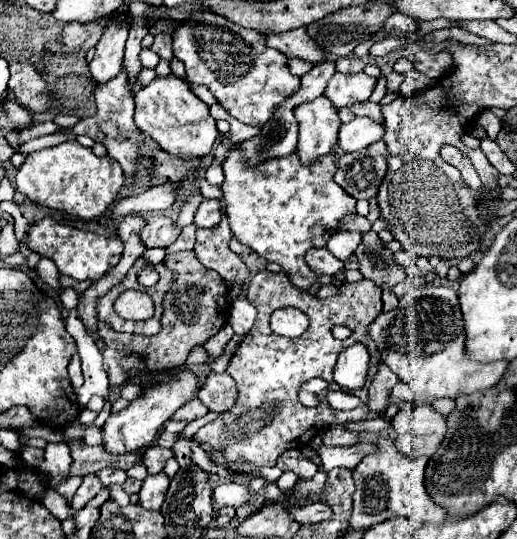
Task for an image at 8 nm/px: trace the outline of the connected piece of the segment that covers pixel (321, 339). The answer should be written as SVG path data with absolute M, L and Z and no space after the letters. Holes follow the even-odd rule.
M262 270L252 276L246 288L246 298L250 304L256 306L258 316L252 326L252 330L244 336L240 342L234 358L228 364L228 374L236 380L238 398L234 408L220 414L214 422L202 426L194 440L200 444L202 450L206 450L210 456L214 452L224 452L224 458L212 458L212 462L220 468L226 468L234 476L260 476L256 470L264 466L276 466L276 460L282 452L290 448L302 448L308 444L316 434L320 434L324 428L332 424L344 424L344 422L358 422L368 416L366 408L366 396L368 396L368 384L374 380L378 366L380 366L380 354L376 352L376 344L368 340L368 334L364 328L382 312L382 290L376 288L370 280L362 280L356 284L342 284L340 294L334 298L312 298L308 292L300 292L298 288L292 288L288 276L282 272L268 272ZM294 306L300 308L308 318L310 326L300 338L284 338L276 336L270 330L270 314L278 308ZM342 324L352 330L352 336L346 340L336 340L330 334L330 328ZM352 344L364 344L370 352L370 372L366 386L362 390L356 390L354 395L362 400L362 404L354 410L336 410L332 408L326 399L326 392L320 395L320 406L306 408L300 402L296 402L298 388L310 380L310 378L324 378L328 382L326 391L341 390L340 386L332 380L332 370L338 360L338 354L352 346ZM236 464L246 464L248 470L236 468Z

